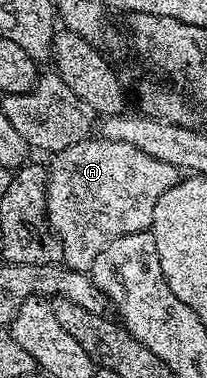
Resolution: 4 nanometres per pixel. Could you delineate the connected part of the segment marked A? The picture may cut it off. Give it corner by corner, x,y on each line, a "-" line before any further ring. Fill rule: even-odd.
87,139
53,154
46,178
46,218
62,244
61,264
81,273
89,273
96,255
116,239
133,233
145,233
154,224
156,203
160,195
171,189
180,179
180,171
172,163
152,159
132,143

